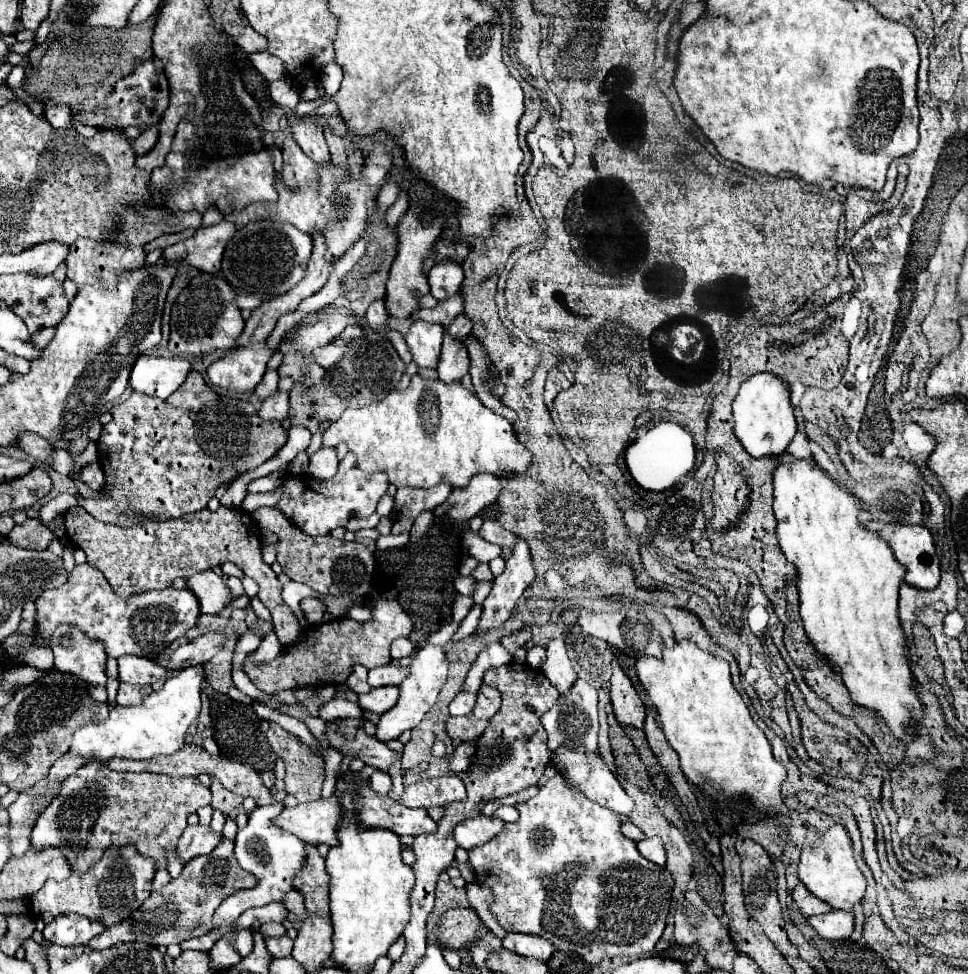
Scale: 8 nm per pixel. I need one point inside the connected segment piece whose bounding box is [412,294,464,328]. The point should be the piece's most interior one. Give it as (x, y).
(445, 312)

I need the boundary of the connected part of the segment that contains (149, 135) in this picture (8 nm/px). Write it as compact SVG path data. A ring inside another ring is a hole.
M148 126L136 140L132 140L132 148L134 148L134 152L138 156L142 156L142 154L152 150L156 140L158 140L158 128L156 126Z

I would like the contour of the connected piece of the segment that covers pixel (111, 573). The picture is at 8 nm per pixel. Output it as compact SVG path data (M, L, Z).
M76 506L66 510L66 514L62 514L62 520L68 540L86 552L88 564L106 576L116 596L120 598L148 590L162 590L172 586L176 578L190 578L196 572L210 570L224 562L234 562L260 586L258 598L272 614L274 632L280 644L294 644L294 640L300 636L300 624L294 612L282 600L282 584L278 582L274 570L262 560L260 538L244 524L244 520L252 520L252 516L244 510L240 512L220 506L216 512L210 512L206 508L192 512L190 516L180 516L178 520L138 522L130 528L118 528L118 524L94 520L82 506Z

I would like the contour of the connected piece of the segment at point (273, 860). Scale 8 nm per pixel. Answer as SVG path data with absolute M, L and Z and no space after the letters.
M276 804L276 806L262 806L256 808L250 816L248 816L248 824L238 830L236 840L234 840L234 854L236 860L240 864L240 868L248 870L250 874L256 876L256 886L250 890L240 890L234 892L232 896L228 896L218 910L214 912L214 920L212 920L212 928L218 930L224 924L234 924L236 918L248 910L248 908L256 908L256 906L266 906L270 902L282 902L286 892L294 890L294 876L306 866L306 848L304 842L288 832L284 832L282 828L274 826L272 818L278 816L282 812L284 804Z

